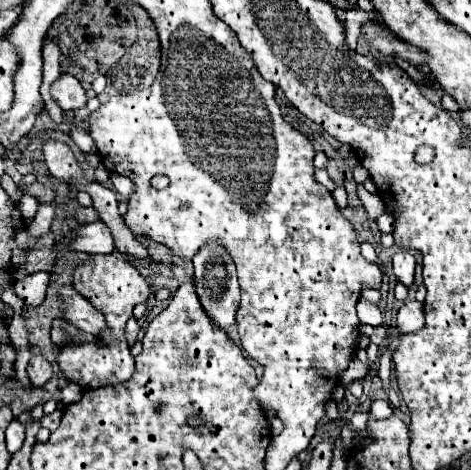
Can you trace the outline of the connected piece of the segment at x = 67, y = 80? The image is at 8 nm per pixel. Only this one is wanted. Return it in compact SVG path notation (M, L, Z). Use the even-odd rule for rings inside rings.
M65 75L51 85L51 95L63 111L75 111L87 105L87 95L81 83L73 75Z

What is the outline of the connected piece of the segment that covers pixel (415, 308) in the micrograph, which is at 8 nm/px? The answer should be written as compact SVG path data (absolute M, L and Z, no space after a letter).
M409 301L397 311L397 329L401 333L413 333L419 331L425 325L425 313L423 303Z

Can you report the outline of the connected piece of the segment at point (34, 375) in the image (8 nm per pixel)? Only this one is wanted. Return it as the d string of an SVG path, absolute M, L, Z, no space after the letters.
M33 355L31 357L31 361L27 365L27 373L29 373L29 379L31 379L33 387L45 385L53 377L53 369L51 369L49 361L45 361L43 355Z

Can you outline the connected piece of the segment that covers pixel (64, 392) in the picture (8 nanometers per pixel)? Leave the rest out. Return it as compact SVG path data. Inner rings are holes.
M69 383L65 389L61 389L61 401L63 401L65 405L79 401L81 395L83 395L83 389L81 389L77 383Z

